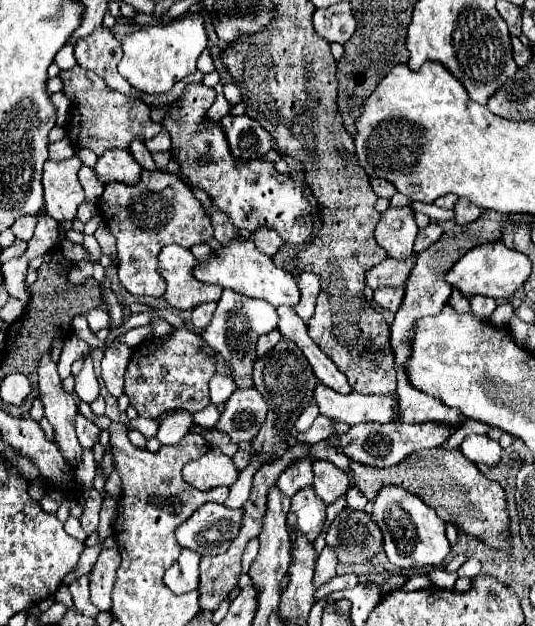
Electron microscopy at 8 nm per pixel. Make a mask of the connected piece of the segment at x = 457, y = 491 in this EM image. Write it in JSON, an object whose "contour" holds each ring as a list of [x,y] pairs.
{"contour":[[[433,448],[425,452],[415,452],[407,456],[401,464],[391,468],[373,468],[351,460],[351,468],[355,472],[355,486],[367,496],[367,500],[375,500],[377,492],[385,484],[403,486],[407,492],[415,494],[427,506],[431,506],[443,522],[449,522],[467,536],[481,540],[487,548],[505,554],[511,552],[513,536],[503,486],[481,474],[479,468],[469,462],[459,450]]]}

